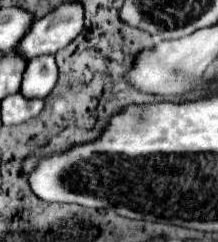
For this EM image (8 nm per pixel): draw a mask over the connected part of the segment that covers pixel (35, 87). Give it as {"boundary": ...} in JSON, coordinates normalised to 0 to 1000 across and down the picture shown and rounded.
{"boundary":[[[197,227],[124,260],[96,393],[115,409],[206,409],[261,343],[261,269],[243,227]]]}

